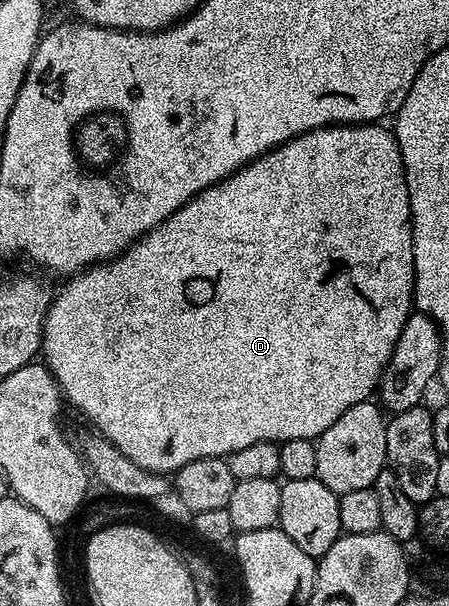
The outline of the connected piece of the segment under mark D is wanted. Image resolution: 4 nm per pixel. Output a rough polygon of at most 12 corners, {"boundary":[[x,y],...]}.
{"boundary":[[393,130],[67,278],[44,362],[173,473],[318,436],[414,302]]}

